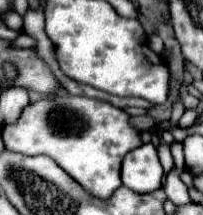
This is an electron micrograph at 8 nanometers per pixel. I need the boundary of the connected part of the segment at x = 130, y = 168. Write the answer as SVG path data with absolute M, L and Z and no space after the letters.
M143 144L143 146L131 150L123 160L121 178L127 188L131 188L133 192L139 192L139 194L159 190L161 180L163 180L163 168L161 168L155 146Z

